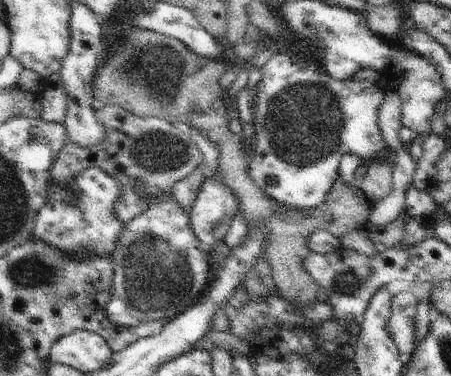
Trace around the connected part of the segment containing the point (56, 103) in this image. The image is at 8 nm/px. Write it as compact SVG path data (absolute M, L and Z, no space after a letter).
M58 72L48 77L51 84L42 93L41 119L46 122L57 122L64 124L67 117L68 95L63 89L61 78Z

